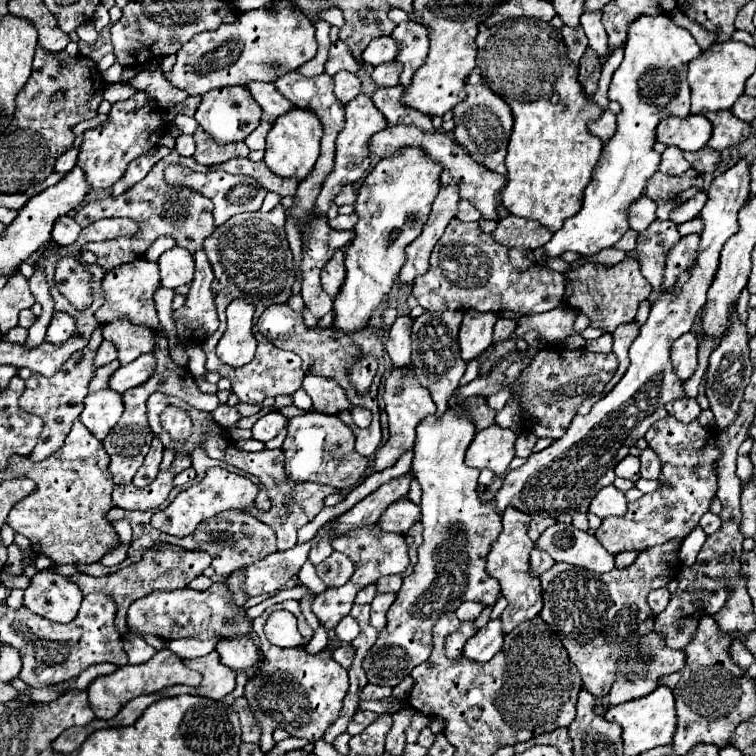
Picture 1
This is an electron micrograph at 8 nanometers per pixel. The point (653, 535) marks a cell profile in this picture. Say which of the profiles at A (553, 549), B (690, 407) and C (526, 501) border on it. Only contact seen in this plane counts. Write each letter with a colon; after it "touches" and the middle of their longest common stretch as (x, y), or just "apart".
A: touches (603, 546)
B: touches (682, 421)
C: touches (654, 423)

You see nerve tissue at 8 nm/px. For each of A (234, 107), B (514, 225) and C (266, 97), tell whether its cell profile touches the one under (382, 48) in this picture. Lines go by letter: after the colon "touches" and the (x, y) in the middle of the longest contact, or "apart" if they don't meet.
A: apart
B: apart
C: apart

